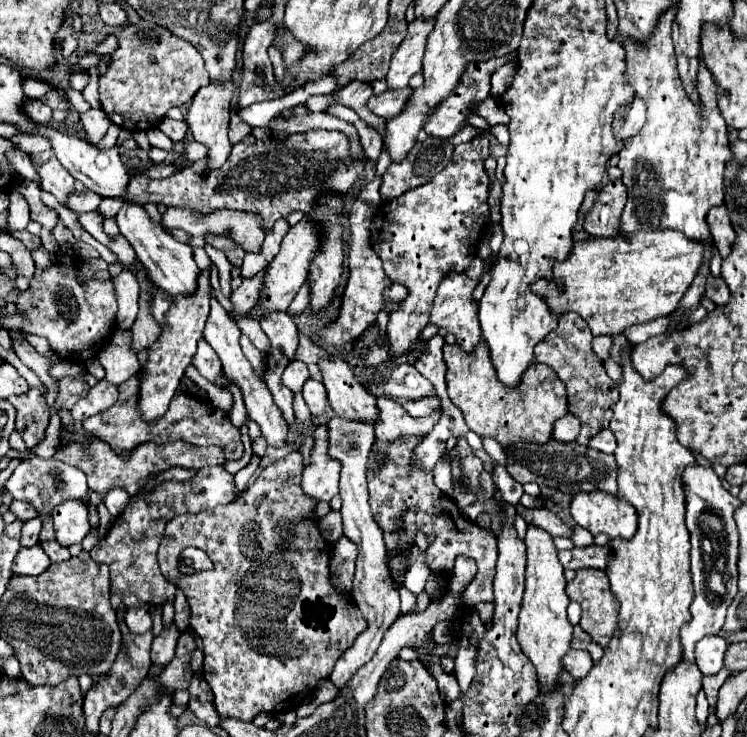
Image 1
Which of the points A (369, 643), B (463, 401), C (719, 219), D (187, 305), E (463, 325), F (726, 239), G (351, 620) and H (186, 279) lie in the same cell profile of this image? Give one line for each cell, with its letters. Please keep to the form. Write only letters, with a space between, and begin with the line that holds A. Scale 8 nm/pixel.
A
B
C F
D
E
G
H

